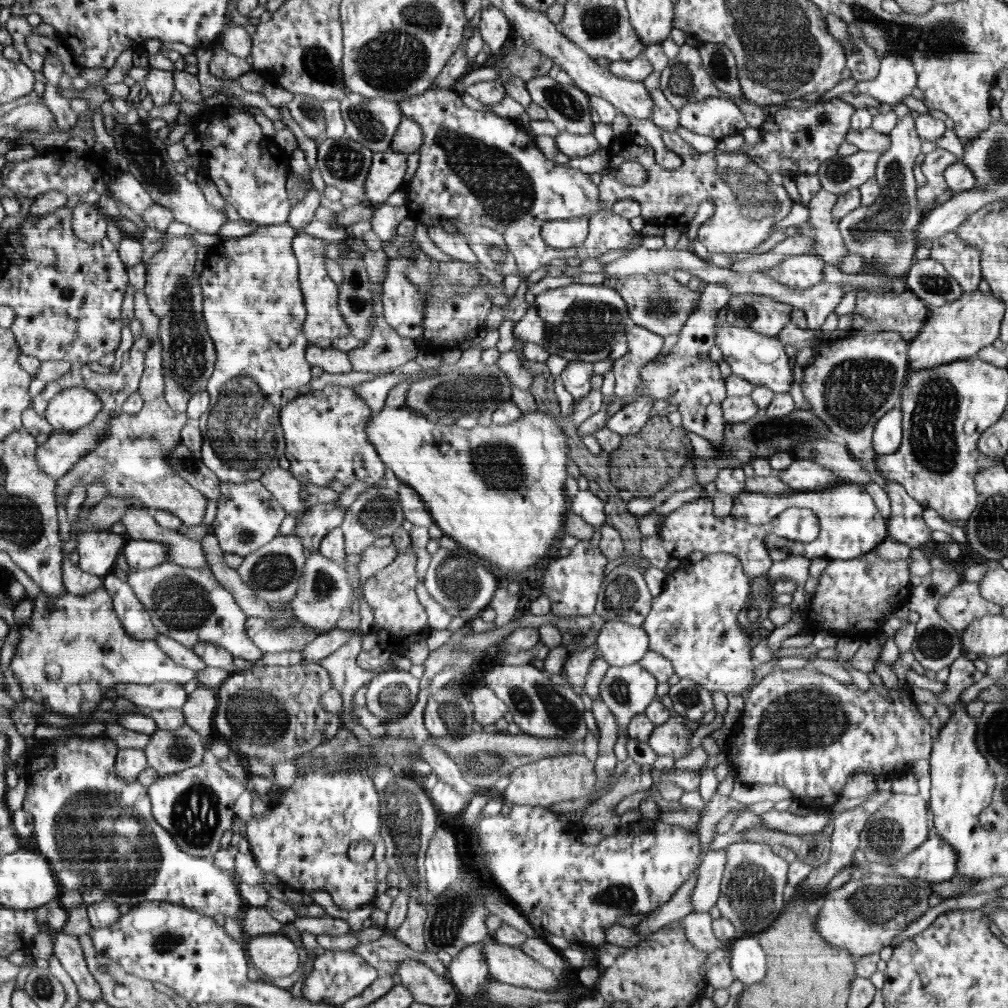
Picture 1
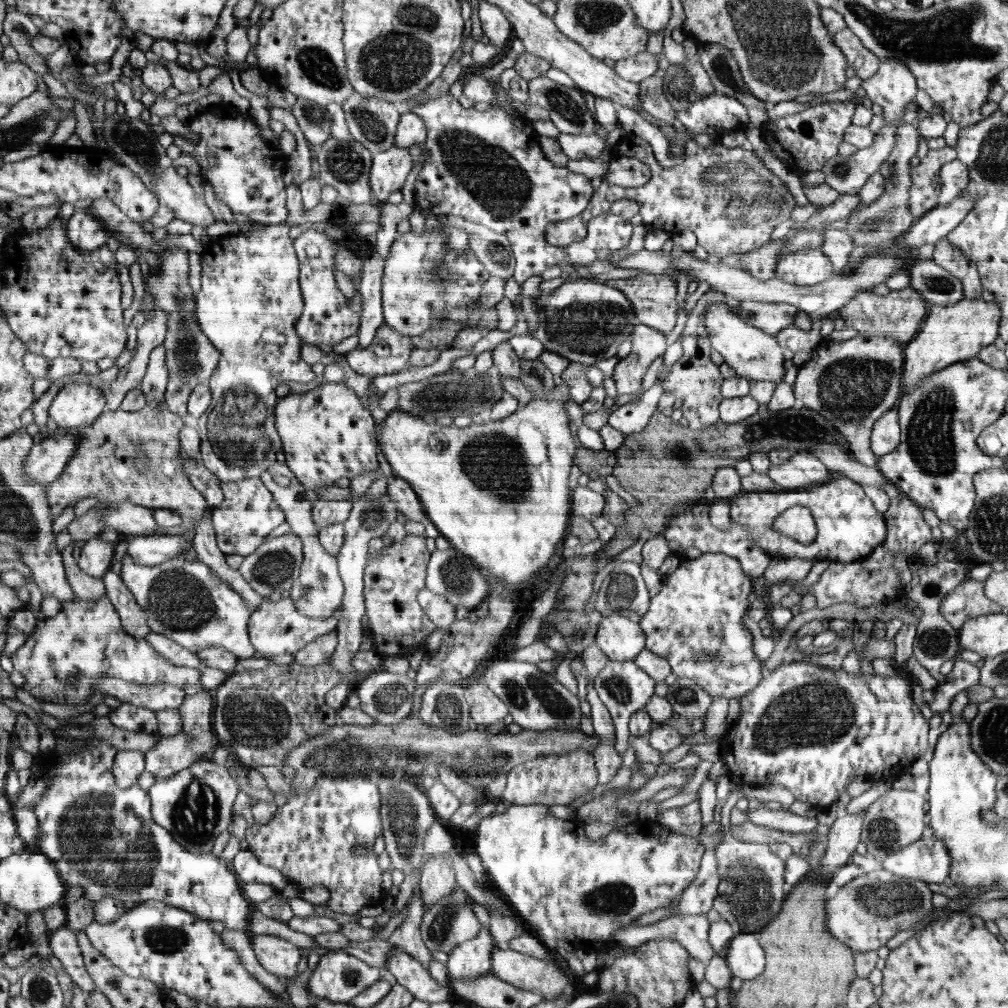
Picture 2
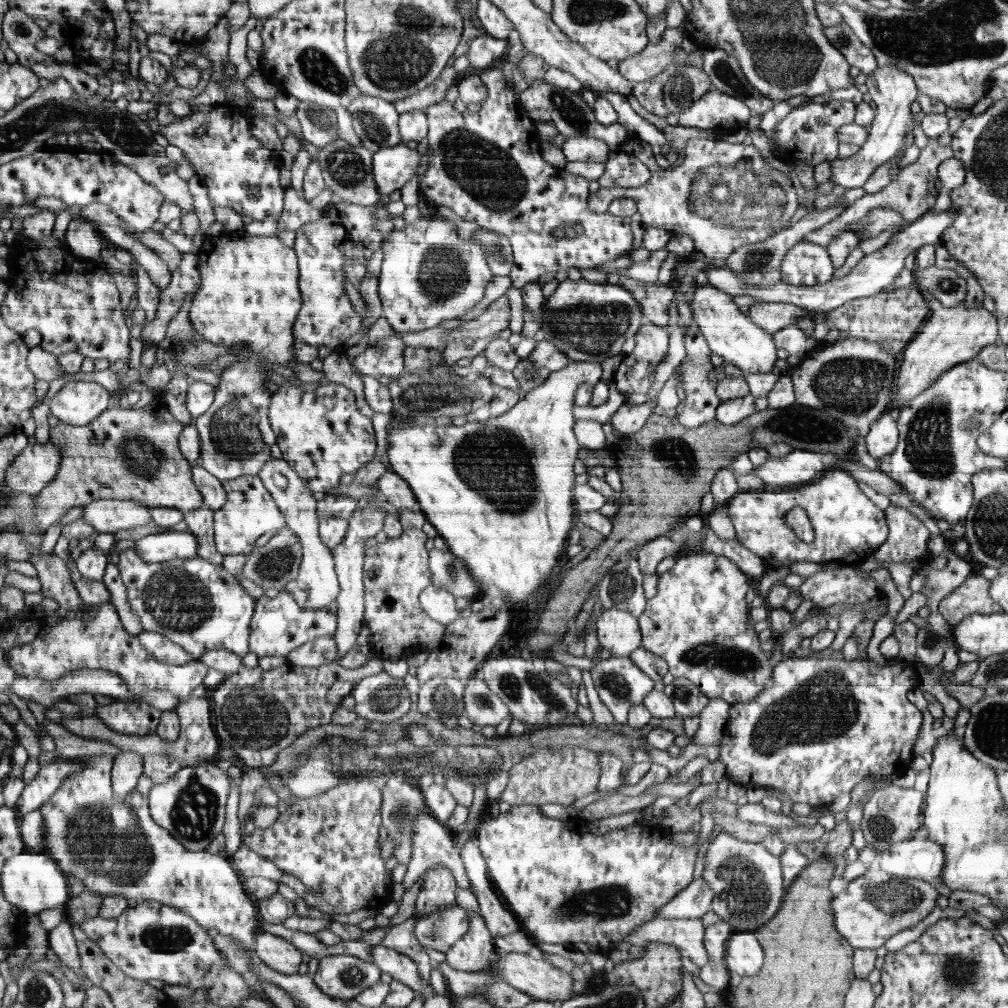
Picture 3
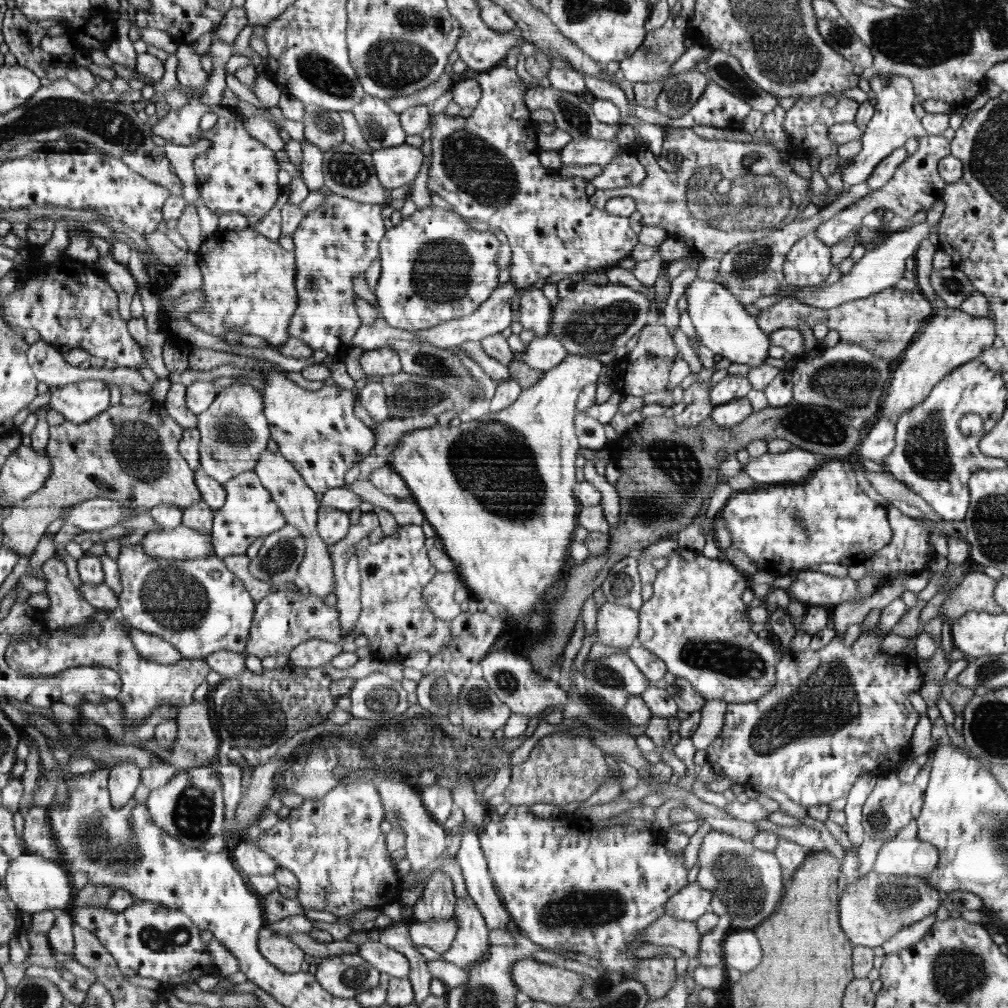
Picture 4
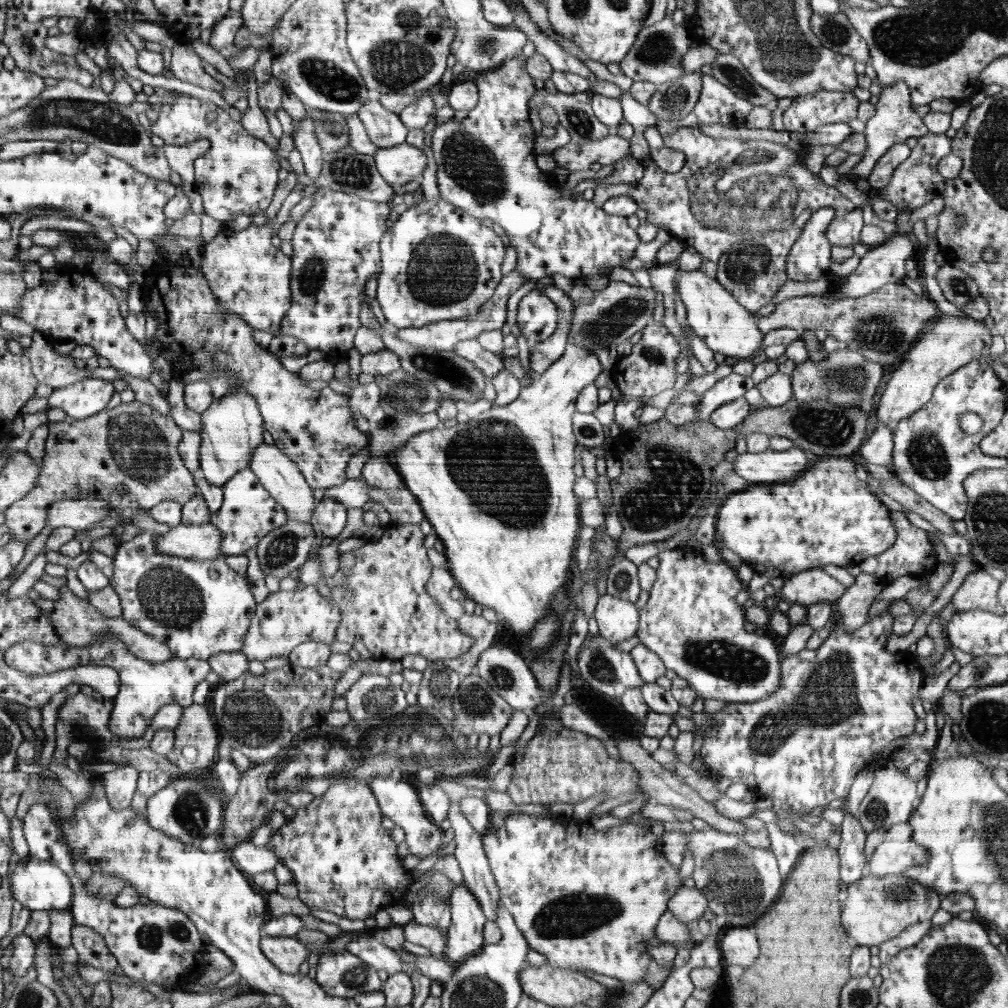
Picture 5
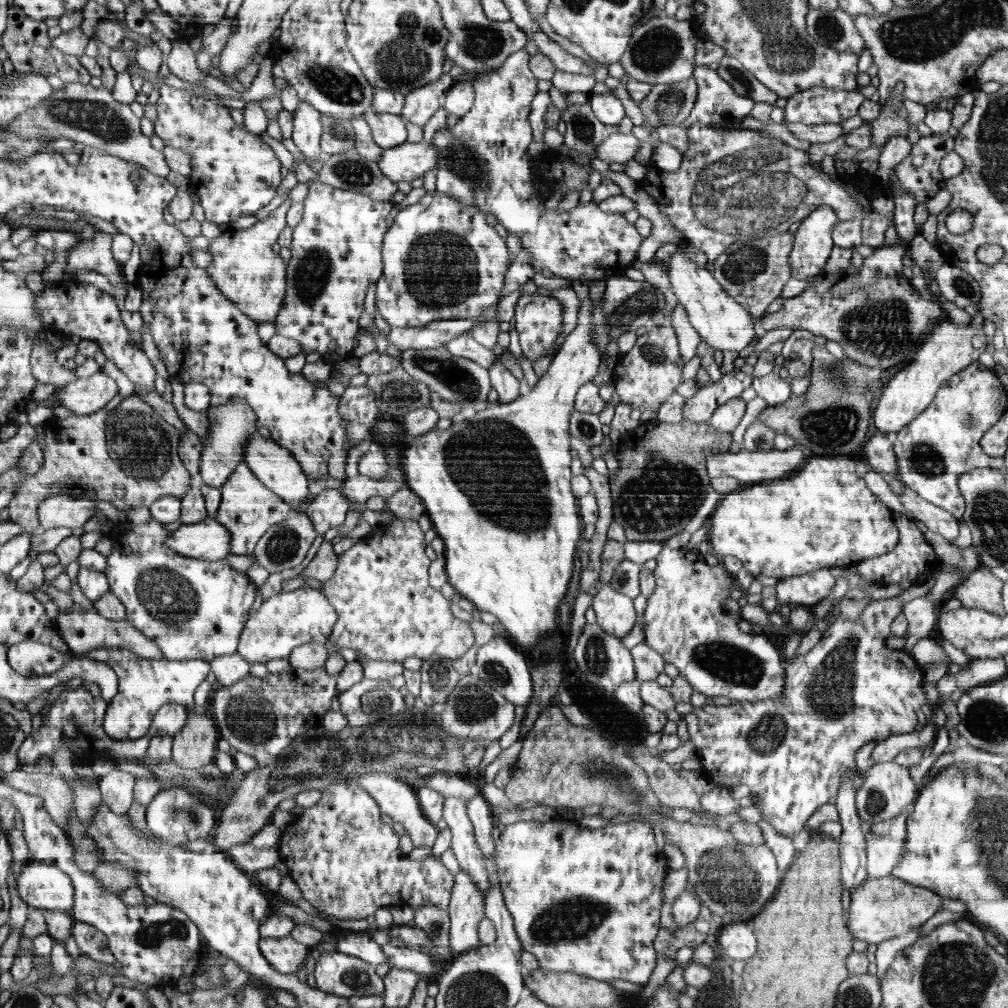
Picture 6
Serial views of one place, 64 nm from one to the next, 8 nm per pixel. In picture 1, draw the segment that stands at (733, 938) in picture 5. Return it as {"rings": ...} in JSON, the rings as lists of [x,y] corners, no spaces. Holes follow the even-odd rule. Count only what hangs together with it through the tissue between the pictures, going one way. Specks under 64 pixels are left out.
{"rings":[[[756,936],[734,939],[727,954],[732,974],[744,985],[756,984],[766,976],[766,954]]]}

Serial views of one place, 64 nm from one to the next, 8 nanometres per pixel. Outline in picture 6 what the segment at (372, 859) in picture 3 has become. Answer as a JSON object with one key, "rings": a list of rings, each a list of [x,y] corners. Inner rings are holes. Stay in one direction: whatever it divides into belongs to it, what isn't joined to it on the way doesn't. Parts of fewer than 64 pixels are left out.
{"rings":[[[334,784],[330,788],[326,788],[323,791],[322,799],[318,801],[313,807],[305,808],[304,811],[296,817],[283,831],[279,838],[279,855],[282,861],[287,866],[288,874],[298,884],[304,899],[314,905],[320,913],[330,914],[336,918],[344,920],[364,920],[370,914],[375,914],[380,907],[402,906],[405,904],[408,908],[416,910],[421,906],[427,904],[433,904],[442,910],[447,910],[450,907],[451,891],[454,890],[454,877],[446,869],[446,866],[440,861],[440,858],[434,858],[428,856],[426,859],[418,862],[412,860],[412,862],[404,862],[404,858],[400,856],[400,850],[398,850],[398,834],[394,836],[394,830],[390,826],[384,826],[384,823],[380,820],[381,810],[376,800],[372,800],[372,796],[368,792],[364,792],[362,788],[354,786],[354,784]]]}

